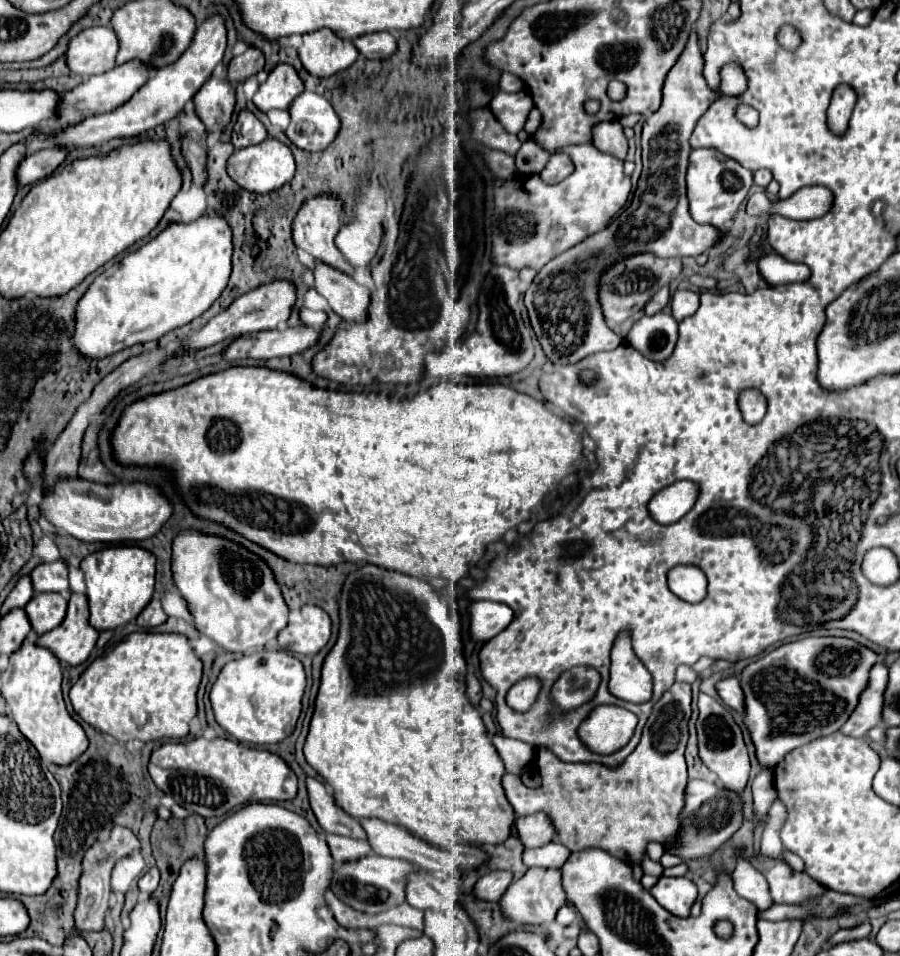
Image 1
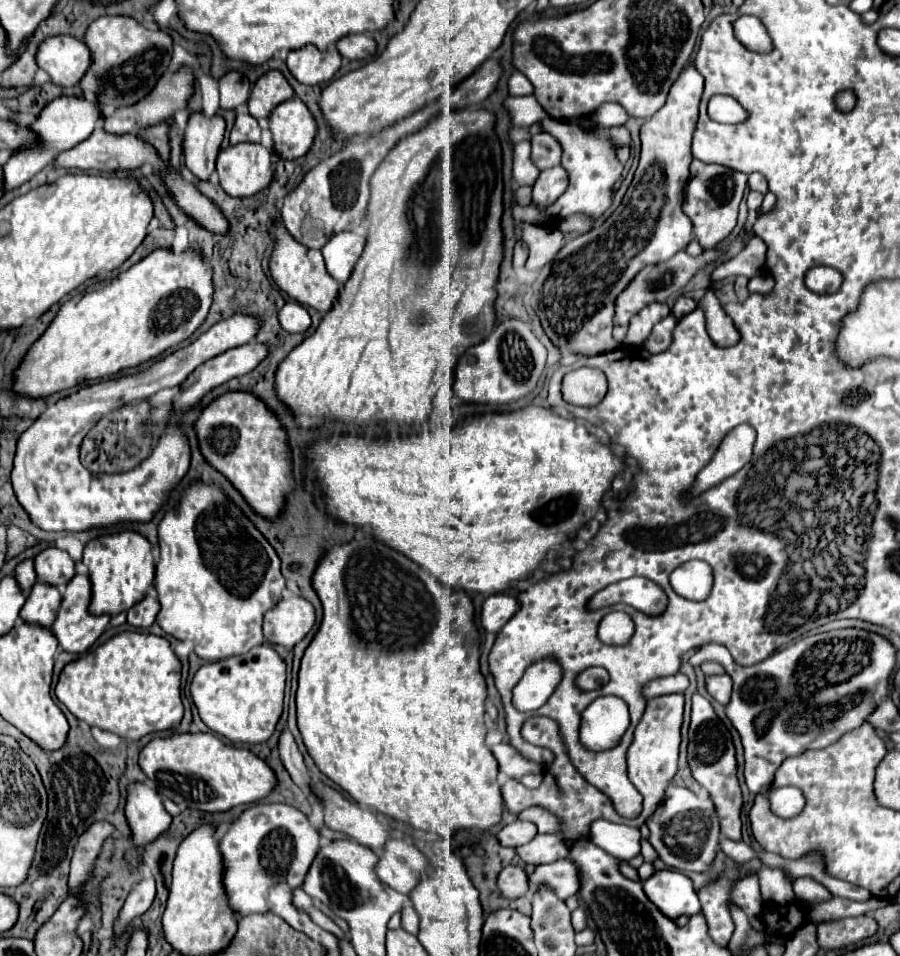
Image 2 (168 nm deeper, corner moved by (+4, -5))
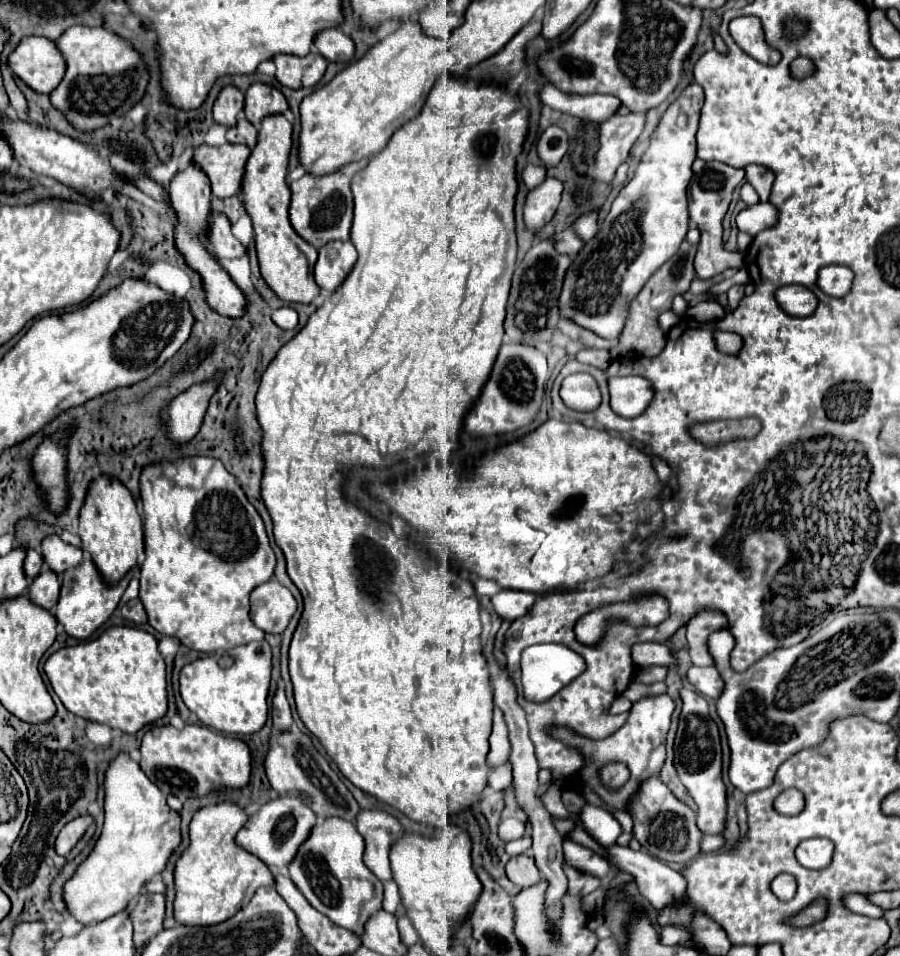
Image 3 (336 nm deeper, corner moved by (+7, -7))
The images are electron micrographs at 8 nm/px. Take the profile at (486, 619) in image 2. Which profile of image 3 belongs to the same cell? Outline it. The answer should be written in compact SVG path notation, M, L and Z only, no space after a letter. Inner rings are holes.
M502 589L500 593L496 593L492 597L494 611L502 619L518 619L518 617L526 615L526 611L530 611L534 601L536 601L536 593L510 591L510 589Z

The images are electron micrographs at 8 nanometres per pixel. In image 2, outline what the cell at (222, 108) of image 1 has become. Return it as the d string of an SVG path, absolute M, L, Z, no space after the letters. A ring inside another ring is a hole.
M197 111L189 115L185 129L185 167L197 179L209 179L215 171L215 159L223 141L225 119L221 115L207 117Z

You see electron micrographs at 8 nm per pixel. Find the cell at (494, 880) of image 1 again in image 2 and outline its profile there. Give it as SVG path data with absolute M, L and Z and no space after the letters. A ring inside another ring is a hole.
M507 865L507 867L499 873L497 887L499 887L501 895L507 897L507 899L523 897L523 895L529 891L529 885L527 885L527 873L523 871L523 867Z

